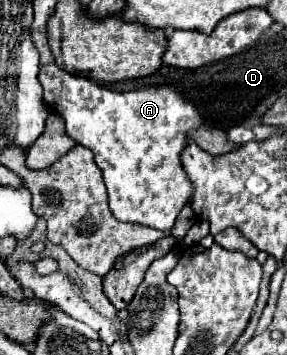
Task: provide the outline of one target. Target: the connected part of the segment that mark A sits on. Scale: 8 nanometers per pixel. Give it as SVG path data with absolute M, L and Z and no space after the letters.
M55 63L41 67L39 81L43 85L43 99L45 103L65 119L65 131L71 139L81 143L83 147L91 149L95 155L97 167L103 171L105 185L109 191L109 207L119 221L141 223L159 231L171 231L179 211L185 203L189 203L193 195L193 185L189 183L187 173L181 165L181 151L187 145L185 133L197 129L203 119L197 105L177 91L173 85L137 89L129 93L111 91L107 87L97 85L91 79L75 77L65 69L59 69Z

